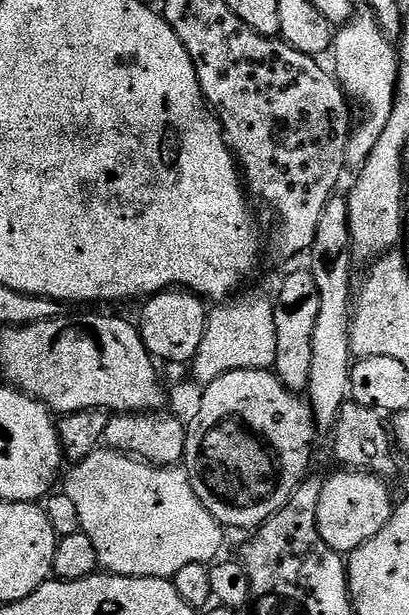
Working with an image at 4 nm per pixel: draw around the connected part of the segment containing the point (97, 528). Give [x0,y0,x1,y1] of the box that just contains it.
[62,450,225,580]

